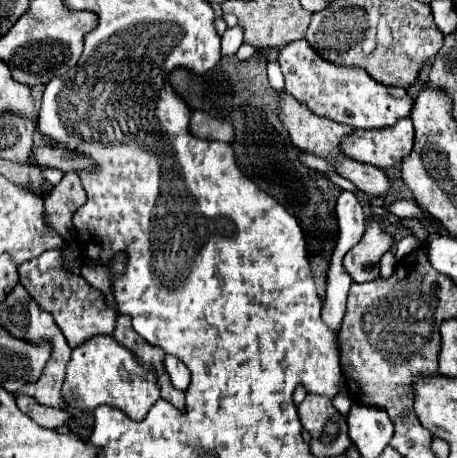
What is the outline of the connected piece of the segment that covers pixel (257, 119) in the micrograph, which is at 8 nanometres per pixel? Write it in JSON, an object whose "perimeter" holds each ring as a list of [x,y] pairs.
{"perimeter":[[[257,54],[245,62],[239,62],[235,56],[223,56],[215,70],[201,78],[195,78],[187,70],[173,70],[169,80],[175,94],[185,100],[191,110],[207,112],[209,116],[225,120],[233,126],[235,136],[231,146],[235,150],[237,166],[243,170],[243,174],[247,174],[249,180],[253,180],[263,192],[271,194],[291,216],[297,218],[307,242],[317,292],[323,300],[327,288],[327,268],[339,236],[333,206],[341,190],[315,170],[305,168],[299,162],[303,152],[295,146],[289,146],[289,136],[285,130],[281,130],[277,114],[279,92],[275,92],[267,82],[267,60]]]}

